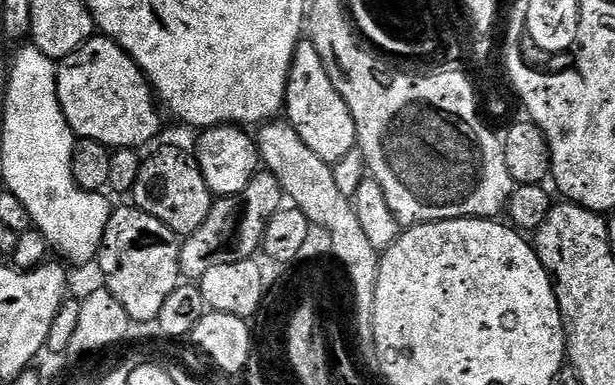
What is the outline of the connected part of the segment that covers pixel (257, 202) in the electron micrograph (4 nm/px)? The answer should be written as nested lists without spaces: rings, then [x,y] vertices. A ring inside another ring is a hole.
[[[262,169],[254,180],[238,195],[219,198],[208,213],[208,221],[196,229],[194,235],[181,240],[180,269],[190,281],[200,281],[208,269],[215,265],[238,263],[242,259],[252,259],[259,254],[265,229],[272,217],[284,207],[282,187],[276,177]]]

